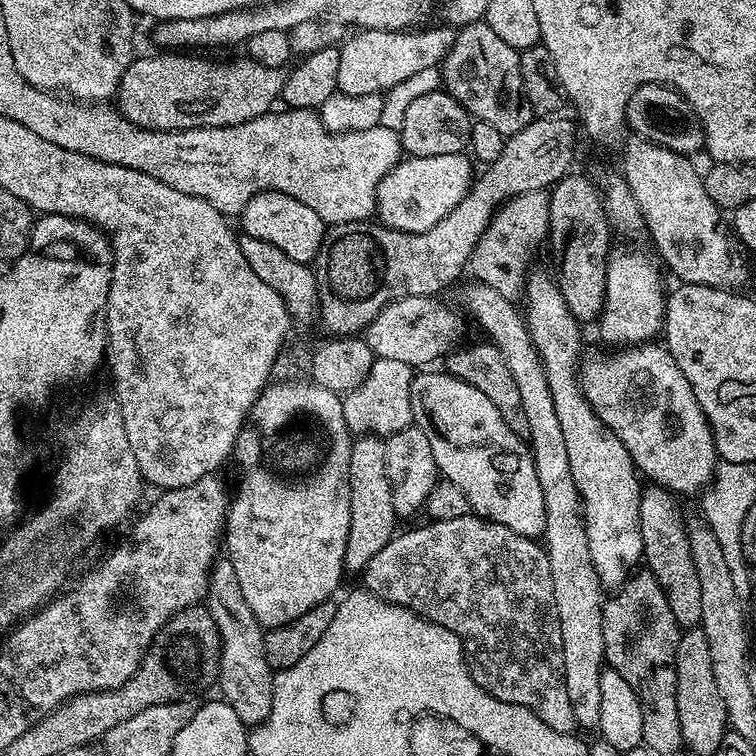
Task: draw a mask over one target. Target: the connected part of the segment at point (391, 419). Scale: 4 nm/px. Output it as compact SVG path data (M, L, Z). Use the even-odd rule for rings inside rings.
M394 358L373 359L370 374L358 390L343 397L344 417L349 433L371 434L381 438L392 436L398 430L413 427L412 377L414 369L406 362L394 362Z

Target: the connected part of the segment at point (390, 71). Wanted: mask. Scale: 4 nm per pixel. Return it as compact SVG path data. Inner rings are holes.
M449 24L441 25L436 28L423 27L398 32L369 28L355 31L339 47L338 90L351 96L365 96L370 93L379 95L421 70L442 64L454 44L457 29Z

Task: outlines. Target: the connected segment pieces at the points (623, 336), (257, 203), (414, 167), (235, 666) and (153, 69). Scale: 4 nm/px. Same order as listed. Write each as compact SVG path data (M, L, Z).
M620 252L611 257L606 274L604 311L600 313L600 336L608 346L631 346L655 341L664 330L666 287L660 281L657 261L640 252Z
M259 192L250 202L246 202L243 212L239 213L238 221L244 229L243 235L260 238L262 242L270 242L270 246L278 246L294 262L311 265L320 253L324 241L326 225L306 202L298 202L298 198L290 198L285 192Z
M464 152L434 154L434 158L408 156L401 159L378 186L375 215L379 223L386 228L403 232L430 230L432 226L442 222L442 218L446 218L446 214L450 214L450 210L454 210L458 202L462 202L462 198L472 187L474 171L472 172L471 163L473 161Z
M226 558L217 559L208 575L206 607L220 631L219 695L242 718L246 726L264 721L272 709L272 678L274 670L264 657L264 633L258 618L246 606L242 598L242 586L238 586L238 574Z
M156 54L160 56L137 55L132 65L122 74L120 87L115 99L120 100L118 111L131 124L149 128L155 132L181 132L191 128L225 128L254 118L264 116L277 103L282 94L282 86L288 77L284 68L262 66L247 58L232 60L229 64L215 64L212 60L199 60L196 54Z

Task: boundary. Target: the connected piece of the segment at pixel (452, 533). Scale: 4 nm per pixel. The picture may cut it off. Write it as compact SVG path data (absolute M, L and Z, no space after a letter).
M469 514L462 518L450 518L449 520L432 520L427 523L421 528L412 528L409 532L401 531L392 537L390 543L382 546L382 550L378 550L378 554L374 554L374 558L370 558L370 562L364 567L363 587L367 591L373 592L380 600L387 600L389 604L410 608L422 619L434 622L438 626L450 630L455 636L461 637L464 642L464 654L468 662L468 669L472 672L471 680L478 682L478 686L487 690L489 696L498 698L502 702L517 704L534 714L538 714L538 718L542 718L542 722L546 722L546 726L551 726L554 730L575 733L578 725L574 718L574 706L570 702L570 694L566 694L562 626L558 622L558 606L554 602L554 582L550 574L547 551L533 537L514 534L514 530L501 524L495 524L492 520L485 520L484 517L475 514Z

